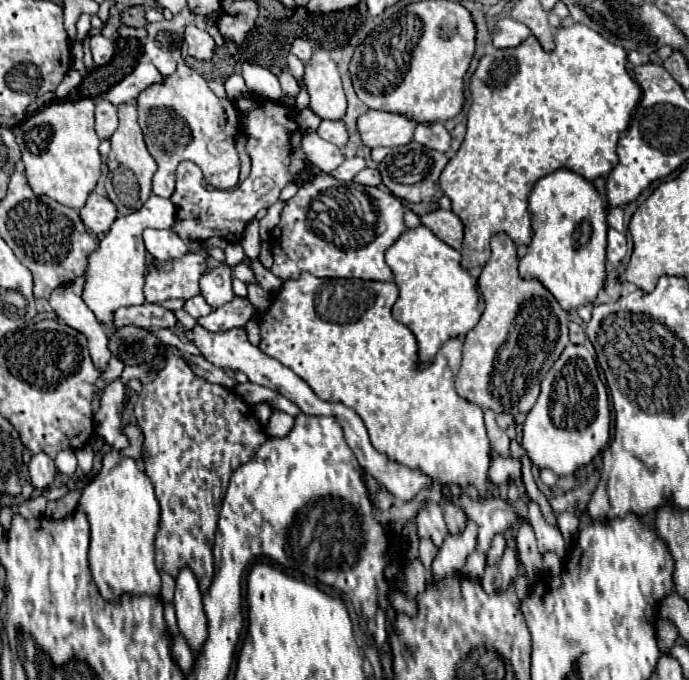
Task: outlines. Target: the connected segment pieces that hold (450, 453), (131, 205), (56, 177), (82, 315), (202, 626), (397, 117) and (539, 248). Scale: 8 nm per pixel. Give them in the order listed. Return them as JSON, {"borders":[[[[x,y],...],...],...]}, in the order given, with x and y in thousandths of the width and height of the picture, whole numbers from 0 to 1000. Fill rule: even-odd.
{"borders":[[[[441,400],[433,412],[418,412],[412,415],[412,424],[398,435],[398,444],[395,444],[395,453],[372,468],[369,462],[369,453],[360,441],[354,438],[340,438],[337,444],[319,450],[316,456],[311,456],[308,462],[296,465],[296,468],[287,468],[287,476],[296,479],[299,485],[305,488],[328,488],[328,485],[337,485],[337,482],[351,482],[363,468],[369,468],[374,476],[377,476],[377,494],[380,494],[380,503],[377,503],[377,515],[386,518],[389,524],[401,526],[403,532],[409,532],[412,538],[418,538],[424,547],[430,547],[453,574],[462,585],[467,588],[476,588],[476,591],[496,591],[499,597],[511,600],[528,621],[528,626],[534,629],[534,638],[537,638],[537,650],[540,656],[560,668],[563,674],[592,685],[592,688],[607,688],[612,691],[615,697],[627,700],[630,706],[636,709],[656,709],[656,712],[665,712],[665,715],[679,715],[679,712],[688,712],[697,726],[705,726],[708,721],[708,709],[705,709],[705,694],[708,694],[708,685],[711,685],[711,650],[708,650],[708,641],[705,641],[705,626],[702,626],[702,606],[697,597],[668,585],[659,574],[659,553],[656,547],[665,547],[665,538],[668,538],[668,529],[671,529],[671,500],[668,497],[653,497],[633,521],[633,526],[627,529],[627,535],[621,541],[610,541],[610,526],[607,526],[607,503],[601,497],[601,491],[586,479],[581,476],[578,471],[572,471],[569,465],[569,450],[578,438],[578,421],[572,415],[540,415],[540,412],[496,412],[496,409],[459,409],[447,400]],[[470,415],[473,415],[473,471],[467,465],[467,444],[464,444],[464,432],[467,432],[467,424],[470,424]]],[[[174,153],[171,156],[174,182],[171,182],[171,191],[160,203],[163,221],[157,229],[157,250],[160,253],[157,253],[157,265],[154,265],[154,279],[157,279],[157,291],[171,306],[171,318],[192,315],[192,312],[203,309],[203,303],[209,303],[209,297],[221,285],[221,259],[226,253],[226,238],[212,221],[209,200],[206,200],[197,171],[200,171],[197,153]]],[[[119,144],[110,150],[78,150],[20,188],[38,244],[38,262],[49,285],[64,285],[102,306],[122,303],[148,253],[148,232],[142,224],[145,203],[139,200],[136,184],[136,147]]],[[[99,421],[81,424],[70,444],[93,476],[116,485],[125,494],[134,532],[145,547],[151,547],[163,521],[157,521],[157,491],[134,462],[134,456]]],[[[273,832],[255,847],[253,894],[264,935],[273,941],[276,953],[287,959],[302,938],[302,912],[296,909],[296,885],[287,865],[287,850]]],[[[534,162],[520,174],[520,191],[528,215],[566,215],[578,218],[601,206],[604,176],[586,168],[569,168],[554,162]]],[[[810,247],[784,262],[766,288],[775,347],[763,376],[755,379],[755,406],[781,409],[819,456],[833,456],[865,441],[877,421],[880,368],[880,300],[859,268],[848,259]]]]}

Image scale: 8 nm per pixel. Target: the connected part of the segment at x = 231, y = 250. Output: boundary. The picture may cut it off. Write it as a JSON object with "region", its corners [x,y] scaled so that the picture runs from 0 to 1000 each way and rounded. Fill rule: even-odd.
{"region":[[[331,359],[325,371],[328,371],[328,382],[325,382],[325,385],[328,385],[331,391],[343,391],[345,385],[354,382],[354,368],[351,368],[348,359]]]}

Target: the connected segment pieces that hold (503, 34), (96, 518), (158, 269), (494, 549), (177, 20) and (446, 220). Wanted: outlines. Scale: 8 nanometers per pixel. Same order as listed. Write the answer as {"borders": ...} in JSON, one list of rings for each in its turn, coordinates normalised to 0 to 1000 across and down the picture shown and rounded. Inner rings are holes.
{"borders":[[[[726,26],[714,47],[714,59],[720,71],[749,71],[766,53],[769,53],[769,41],[743,26]]],[[[163,559],[148,574],[145,603],[138,609],[138,634],[163,662],[148,676],[148,691],[122,718],[113,747],[131,768],[131,838],[134,850],[157,885],[171,885],[180,874],[189,876],[229,876],[232,841],[224,832],[224,794],[232,776],[232,741],[221,721],[218,703],[203,685],[183,674],[176,662],[186,656],[186,646],[176,632],[176,612],[183,594],[183,568],[177,559]]],[[[273,371],[253,382],[224,382],[215,391],[209,435],[212,444],[232,447],[247,438],[279,438],[290,432],[287,412],[299,400],[299,379],[290,371]]],[[[720,785],[717,794],[714,794],[714,803],[711,803],[711,809],[708,809],[708,829],[723,826],[723,824],[729,821],[729,815],[731,815],[731,806],[734,806],[731,788],[729,788],[729,785]]],[[[267,12],[267,18],[255,21],[250,29],[221,32],[212,38],[215,59],[209,79],[235,112],[255,106],[255,97],[264,85],[264,50],[270,35],[282,35],[282,21],[276,12]]],[[[630,309],[612,318],[612,329],[618,329],[639,353],[644,353],[659,368],[671,368],[673,356],[673,326],[656,309]]]]}

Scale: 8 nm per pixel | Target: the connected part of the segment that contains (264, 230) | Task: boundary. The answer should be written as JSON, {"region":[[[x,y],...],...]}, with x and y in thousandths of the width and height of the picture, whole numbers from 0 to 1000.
{"region":[[[401,297],[389,306],[389,315],[377,324],[377,350],[380,356],[386,356],[392,350],[392,338],[401,335],[401,329],[406,326],[406,312],[412,306],[412,297]]]}

